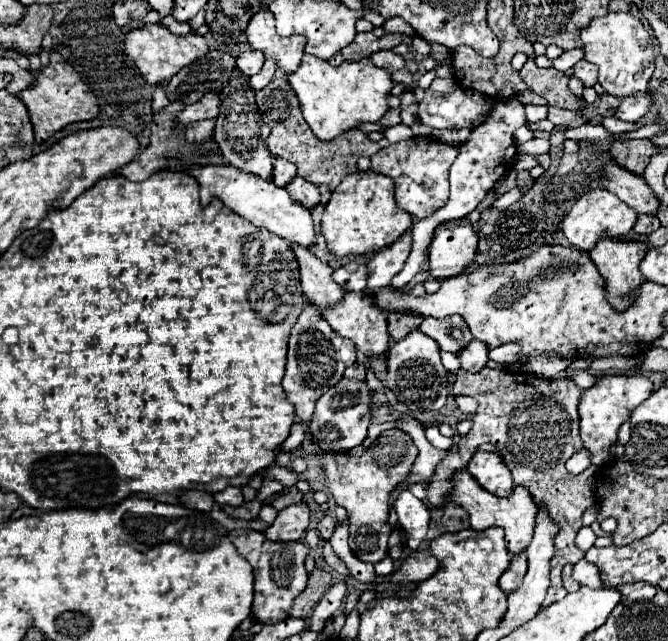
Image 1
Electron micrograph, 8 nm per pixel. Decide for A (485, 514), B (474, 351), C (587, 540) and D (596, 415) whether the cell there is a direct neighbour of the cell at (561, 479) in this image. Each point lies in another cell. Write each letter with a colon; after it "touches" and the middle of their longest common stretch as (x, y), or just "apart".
A: touches (529, 493)
B: touches (472, 372)
C: touches (575, 542)
D: touches (579, 419)

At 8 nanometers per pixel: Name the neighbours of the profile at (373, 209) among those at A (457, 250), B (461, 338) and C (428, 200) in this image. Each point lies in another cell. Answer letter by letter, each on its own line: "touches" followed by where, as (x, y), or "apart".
A: apart
B: apart
C: touches (394, 192)

